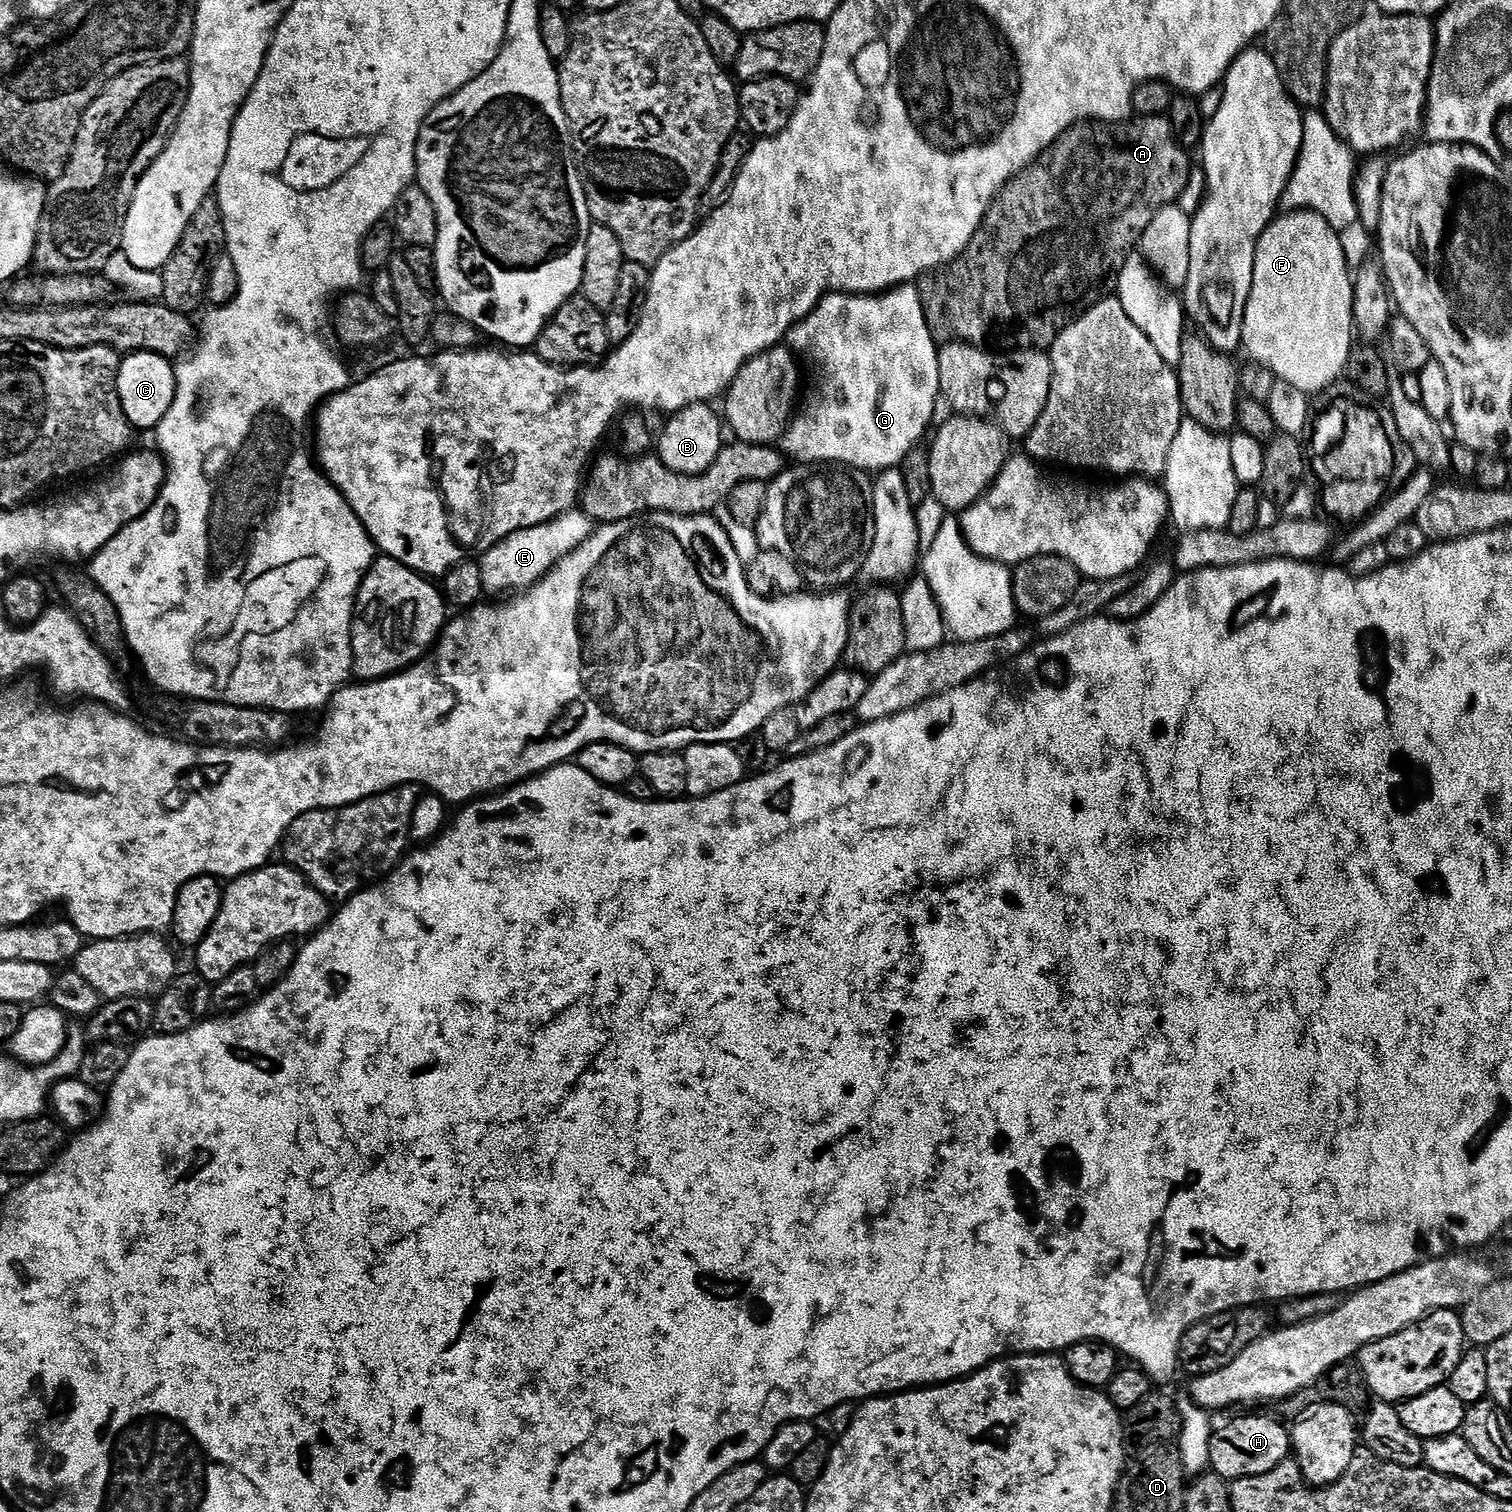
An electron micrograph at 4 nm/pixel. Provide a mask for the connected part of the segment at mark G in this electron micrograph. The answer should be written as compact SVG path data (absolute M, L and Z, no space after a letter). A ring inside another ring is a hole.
M901 286L879 294L829 292L806 319L792 327L786 344L805 361L816 364L816 381L809 392L807 389L806 399L792 417L782 441L783 451L796 459L793 461L811 462L816 466L839 464L862 468L869 474L883 473L899 469L912 447L924 435L929 435L936 403L942 400L940 348L928 325L919 287Z

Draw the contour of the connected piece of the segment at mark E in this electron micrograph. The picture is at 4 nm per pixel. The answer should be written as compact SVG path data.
M575 508L563 512L556 520L523 528L504 539L498 547L485 553L482 570L485 577L490 579L491 585L493 582L496 586L510 590L509 592L527 590L543 580L561 558L580 548L582 542L588 540L595 529L595 521L583 509Z

